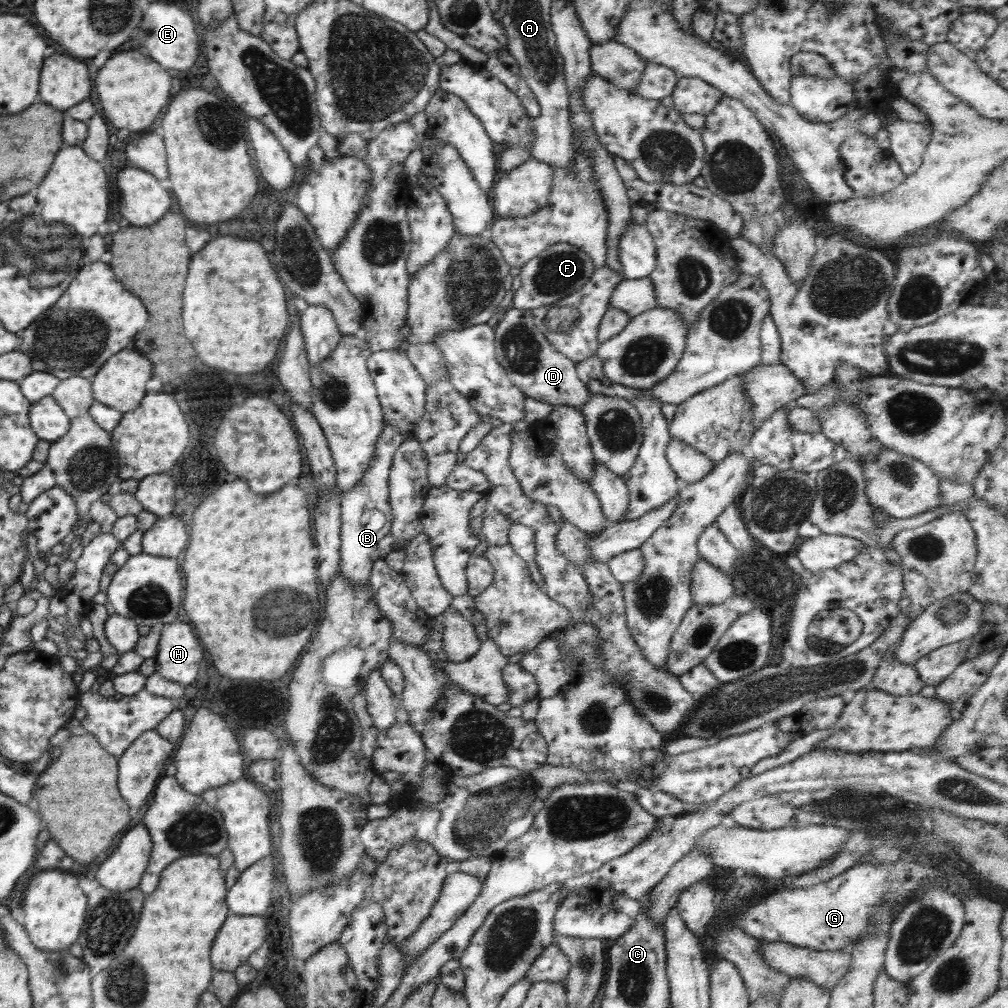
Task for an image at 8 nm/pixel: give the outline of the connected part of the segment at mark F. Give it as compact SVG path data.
M555 242L549 246L540 256L529 260L521 266L520 288L514 294L511 306L520 310L540 308L554 304L561 298L580 290L596 270L589 254L568 242Z

